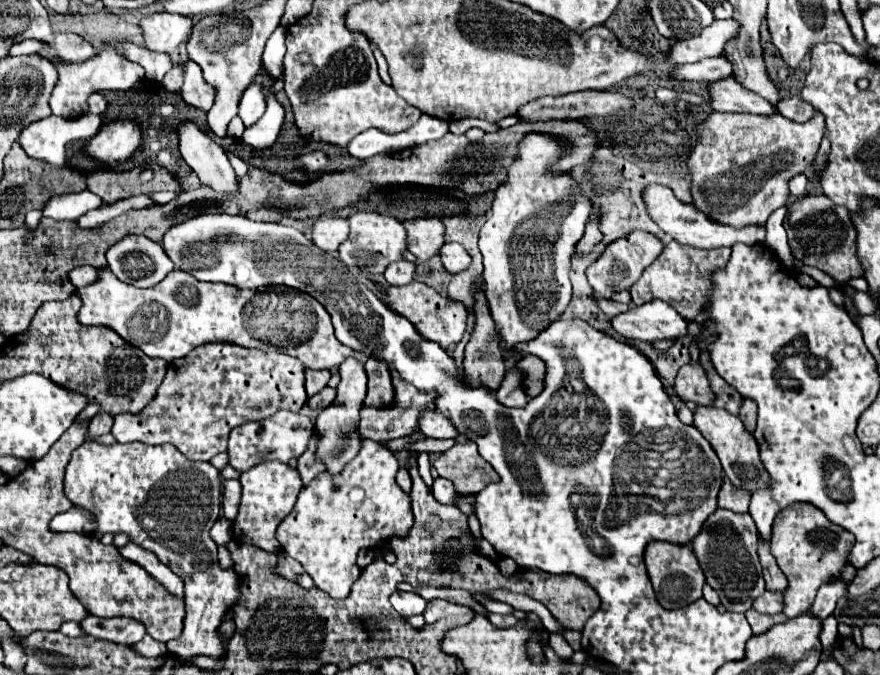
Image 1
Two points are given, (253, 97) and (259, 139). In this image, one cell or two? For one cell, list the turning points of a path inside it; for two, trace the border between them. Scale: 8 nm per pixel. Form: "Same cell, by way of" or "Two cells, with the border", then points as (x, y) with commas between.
Two cells, with the border (247, 128), (252, 127), (253, 125), (255, 125), (255, 123), (260, 122), (261, 117), (263, 117), (263, 114), (267, 109), (267, 93)

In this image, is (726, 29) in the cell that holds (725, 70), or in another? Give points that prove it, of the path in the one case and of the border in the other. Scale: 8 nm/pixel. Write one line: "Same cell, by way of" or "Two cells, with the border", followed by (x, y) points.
Two cells, with the border (676, 66), (695, 64), (699, 61), (702, 61), (703, 59), (718, 57), (722, 54)

